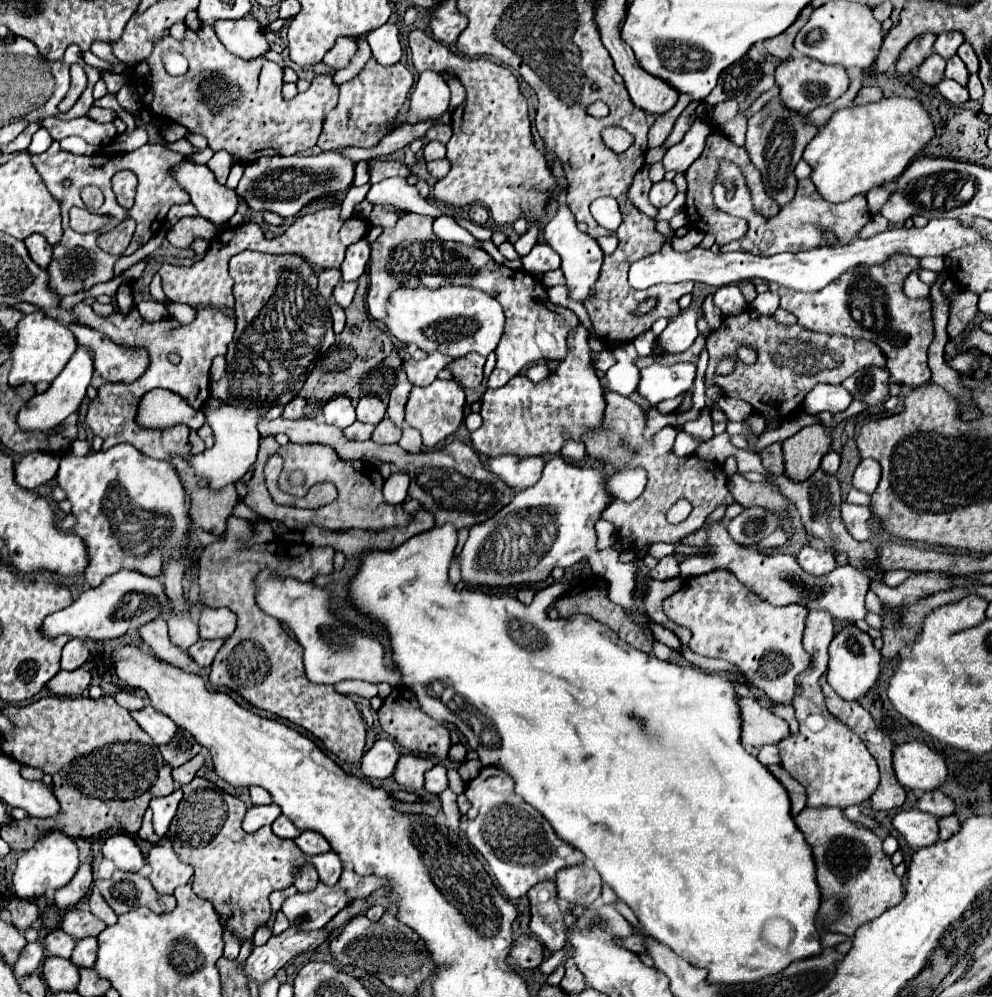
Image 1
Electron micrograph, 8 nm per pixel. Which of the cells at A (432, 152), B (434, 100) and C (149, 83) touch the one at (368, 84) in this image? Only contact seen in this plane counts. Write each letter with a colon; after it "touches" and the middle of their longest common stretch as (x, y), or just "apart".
A: apart
B: touches (389, 121)
C: touches (326, 114)

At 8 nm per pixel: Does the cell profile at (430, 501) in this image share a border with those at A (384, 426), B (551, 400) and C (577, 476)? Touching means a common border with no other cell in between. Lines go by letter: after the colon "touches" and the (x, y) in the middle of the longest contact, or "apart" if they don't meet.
A: touches (383, 444)
B: touches (474, 449)
C: touches (496, 512)

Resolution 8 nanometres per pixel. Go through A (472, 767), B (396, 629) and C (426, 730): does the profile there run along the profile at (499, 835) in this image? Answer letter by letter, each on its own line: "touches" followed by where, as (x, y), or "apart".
A: touches (476, 776)
B: touches (519, 794)
C: apart

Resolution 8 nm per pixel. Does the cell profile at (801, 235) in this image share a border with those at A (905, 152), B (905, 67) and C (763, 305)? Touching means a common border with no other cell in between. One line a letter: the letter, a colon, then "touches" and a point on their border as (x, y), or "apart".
A: touches (830, 201)
B: apart
C: apart

